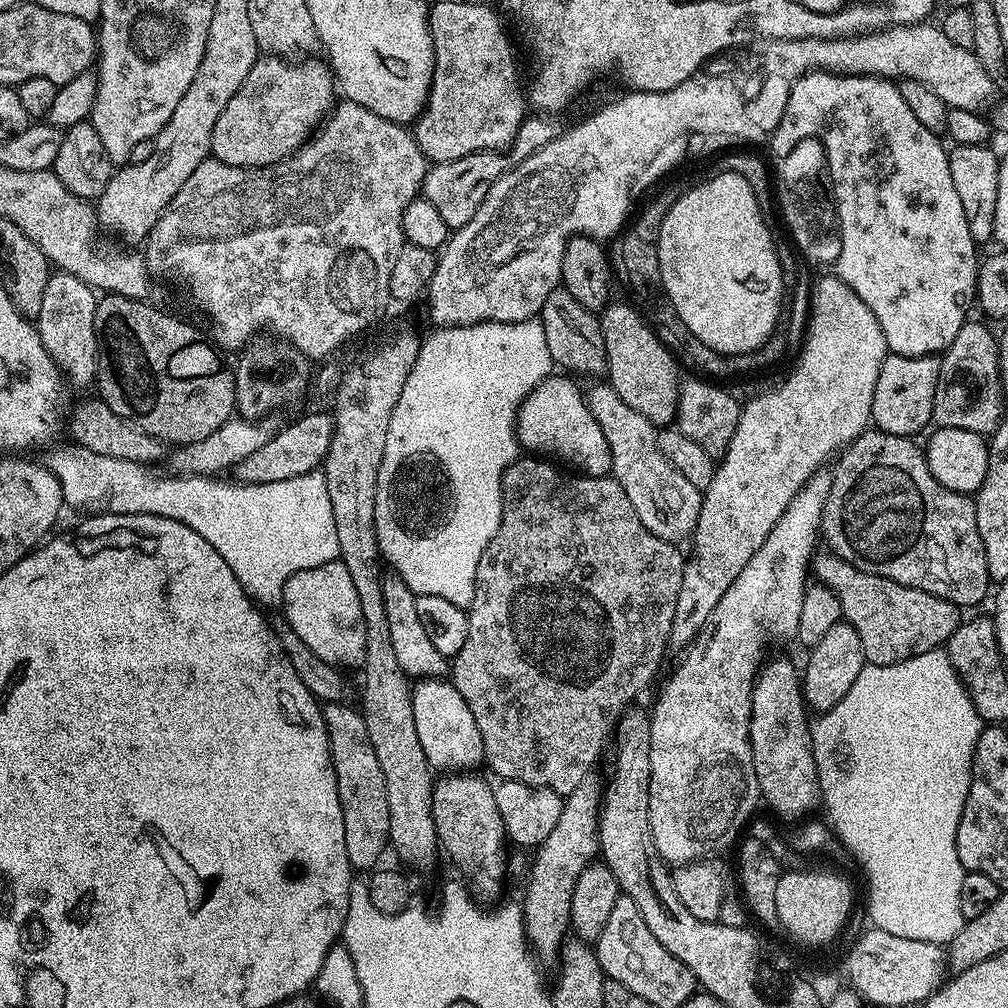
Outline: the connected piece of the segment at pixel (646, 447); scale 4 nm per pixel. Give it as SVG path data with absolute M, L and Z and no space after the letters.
M610 386L587 389L588 409L594 414L612 455L610 475L626 490L634 514L642 521L642 526L663 540L680 542L683 536L691 537L700 517L701 489L696 488L658 450L657 425L651 424L638 410L630 410L622 398Z

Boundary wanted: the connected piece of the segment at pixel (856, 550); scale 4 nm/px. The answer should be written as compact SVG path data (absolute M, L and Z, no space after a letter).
M869 430L863 432L853 444L848 445L839 453L838 459L835 461L836 468L831 469L832 485L830 486L830 494L826 498L826 506L824 507L824 519L822 521L822 540L824 540L829 549L841 556L846 562L850 562L860 572L869 572L875 576L885 576L894 582L898 582L907 588L917 588L926 594L934 594L943 600L949 600L950 603L959 606L961 609L967 610L971 604L980 604L984 599L989 599L990 581L988 579L988 567L986 566L986 550L982 546L982 534L978 534L978 518L976 517L976 502L971 495L955 492L954 490L946 490L946 486L942 486L938 482L938 478L934 478L934 474L930 474L930 466L924 457L924 449L915 439L906 436L895 436L894 434L886 434L879 430Z

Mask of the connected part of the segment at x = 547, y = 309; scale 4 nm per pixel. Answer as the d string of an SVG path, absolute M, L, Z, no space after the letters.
M557 286L542 302L542 310L538 317L542 330L546 334L546 346L550 346L553 365L560 364L569 373L580 376L603 377L608 370L606 358L606 342L600 329L597 313L591 312L574 294L570 294L563 286Z

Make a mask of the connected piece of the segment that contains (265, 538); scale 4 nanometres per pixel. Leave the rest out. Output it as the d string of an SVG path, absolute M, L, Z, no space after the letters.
M69 445L53 447L53 452L46 459L46 467L58 478L64 503L69 509L107 510L117 516L141 512L190 526L194 534L202 534L202 538L206 538L206 542L210 542L210 546L214 546L214 550L218 550L218 554L226 558L226 566L234 570L238 582L253 601L265 609L272 608L275 604L277 607L283 601L286 582L294 574L298 574L300 568L322 566L340 555L338 530L334 530L334 510L330 510L323 471L307 472L298 478L286 478L286 482L265 484L241 484L232 478L224 480L228 478L216 476L155 476L152 470L138 462L106 458L106 454L94 454L85 448Z

